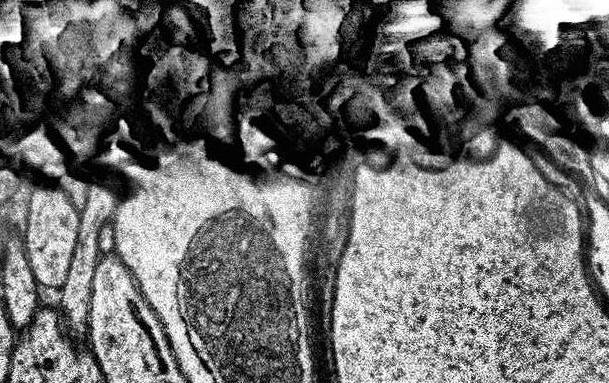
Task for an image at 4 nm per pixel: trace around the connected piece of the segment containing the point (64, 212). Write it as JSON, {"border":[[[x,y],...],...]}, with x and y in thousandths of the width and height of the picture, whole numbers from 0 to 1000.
{"border":[[[67,483],[43,517],[43,601],[38,598],[34,614],[64,749],[71,760],[94,762],[105,742],[112,687],[118,681],[118,655],[125,650],[125,593],[131,585],[130,538],[118,533],[118,522],[112,522],[99,491]]]}

